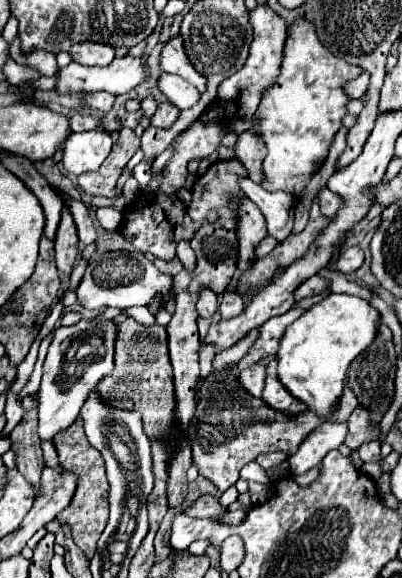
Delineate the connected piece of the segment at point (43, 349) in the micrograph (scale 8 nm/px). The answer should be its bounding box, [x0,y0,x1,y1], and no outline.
[21,335,51,400]

